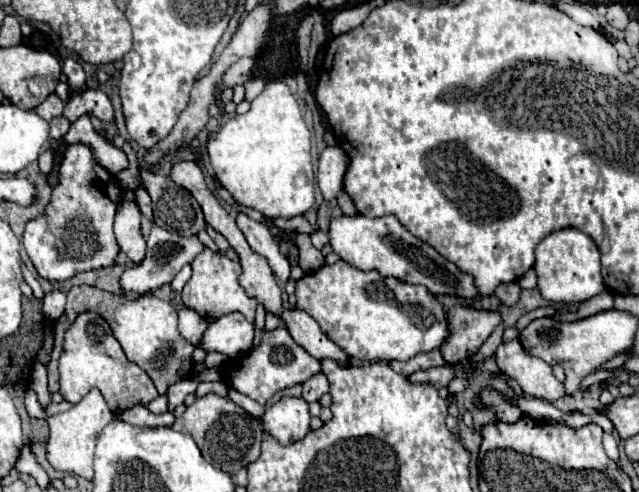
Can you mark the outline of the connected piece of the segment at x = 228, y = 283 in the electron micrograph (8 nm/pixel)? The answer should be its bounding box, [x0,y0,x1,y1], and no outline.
[181,248,257,322]

